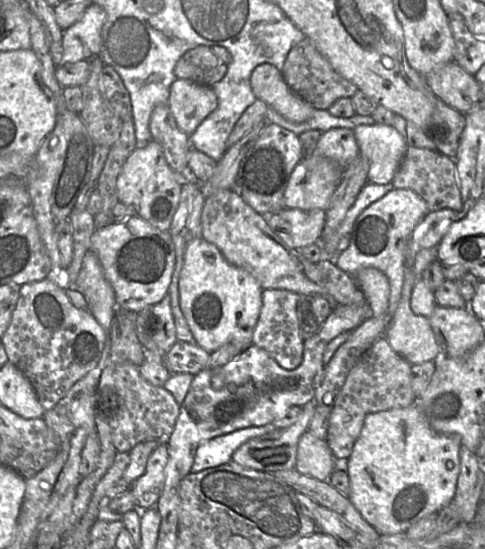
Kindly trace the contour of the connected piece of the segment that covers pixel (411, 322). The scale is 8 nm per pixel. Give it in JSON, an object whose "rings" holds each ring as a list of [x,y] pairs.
{"rings":[[[412,261],[408,262],[405,270],[404,282],[402,286],[401,298],[385,331],[392,349],[404,357],[410,364],[421,364],[427,361],[434,361],[442,353],[436,341],[434,332],[428,318],[415,314],[410,307],[410,297],[417,278],[411,271]]]}

